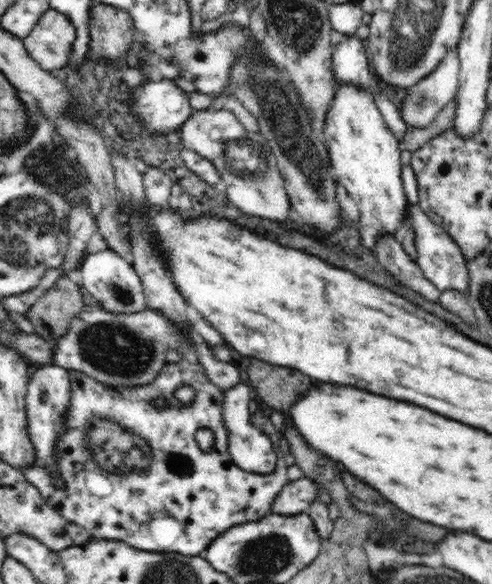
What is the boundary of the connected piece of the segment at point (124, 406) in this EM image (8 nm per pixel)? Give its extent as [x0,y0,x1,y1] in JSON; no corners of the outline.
[23,357,290,556]

